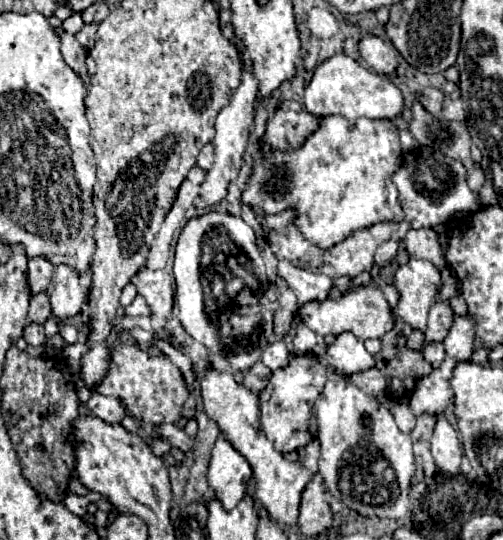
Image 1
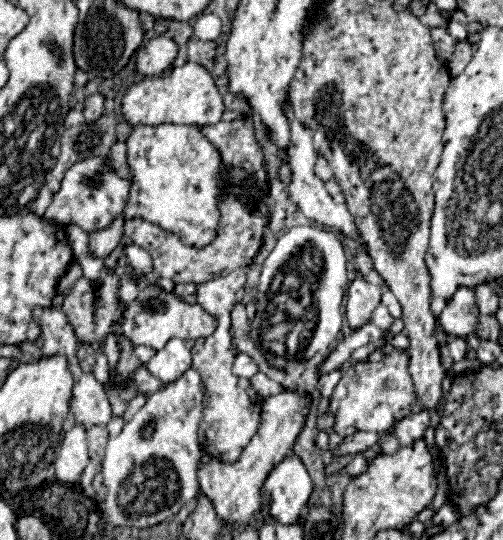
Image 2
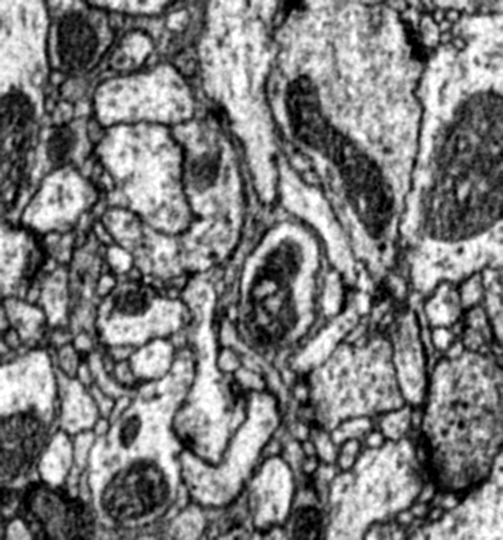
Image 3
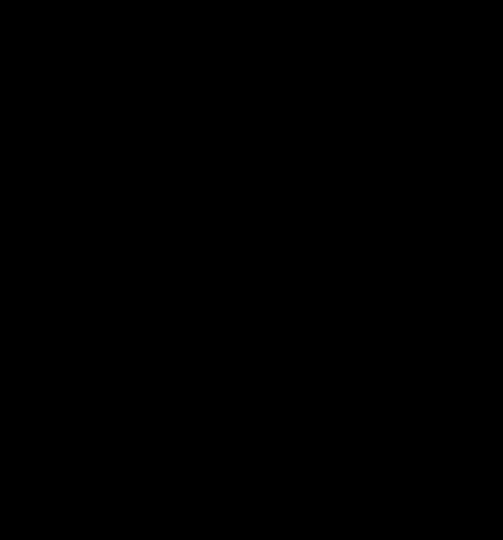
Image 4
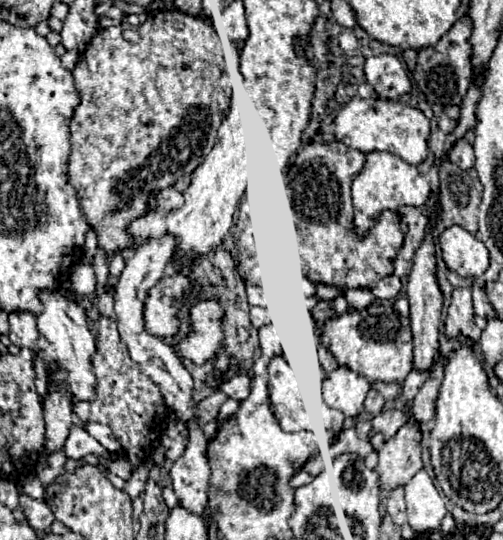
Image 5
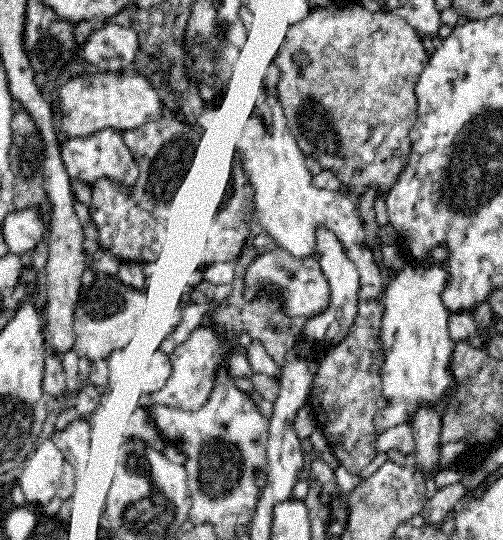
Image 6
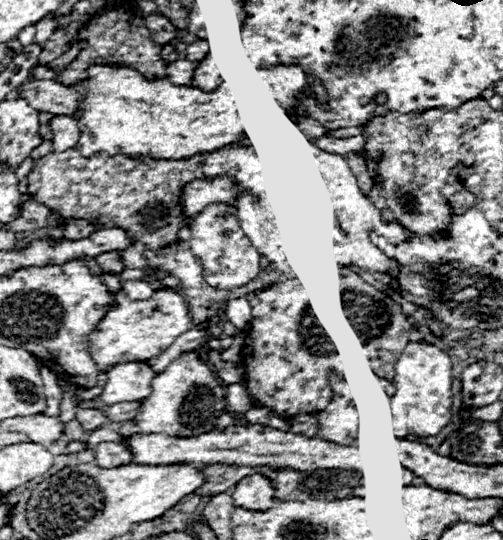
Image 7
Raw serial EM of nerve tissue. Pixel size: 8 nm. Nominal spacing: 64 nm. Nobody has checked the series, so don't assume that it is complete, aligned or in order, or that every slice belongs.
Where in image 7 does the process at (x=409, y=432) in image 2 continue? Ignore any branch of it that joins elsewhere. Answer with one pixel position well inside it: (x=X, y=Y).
(x=66, y=135)

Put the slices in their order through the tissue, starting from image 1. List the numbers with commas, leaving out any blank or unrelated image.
1, 2, 3, 5, 6, 7

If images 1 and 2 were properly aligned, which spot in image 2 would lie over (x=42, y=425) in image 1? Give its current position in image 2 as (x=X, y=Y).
(x=476, y=439)

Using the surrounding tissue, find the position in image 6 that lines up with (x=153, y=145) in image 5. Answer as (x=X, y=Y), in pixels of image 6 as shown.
(x=343, y=130)

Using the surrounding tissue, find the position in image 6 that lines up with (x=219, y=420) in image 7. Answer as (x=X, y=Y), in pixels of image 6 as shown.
(x=87, y=281)

